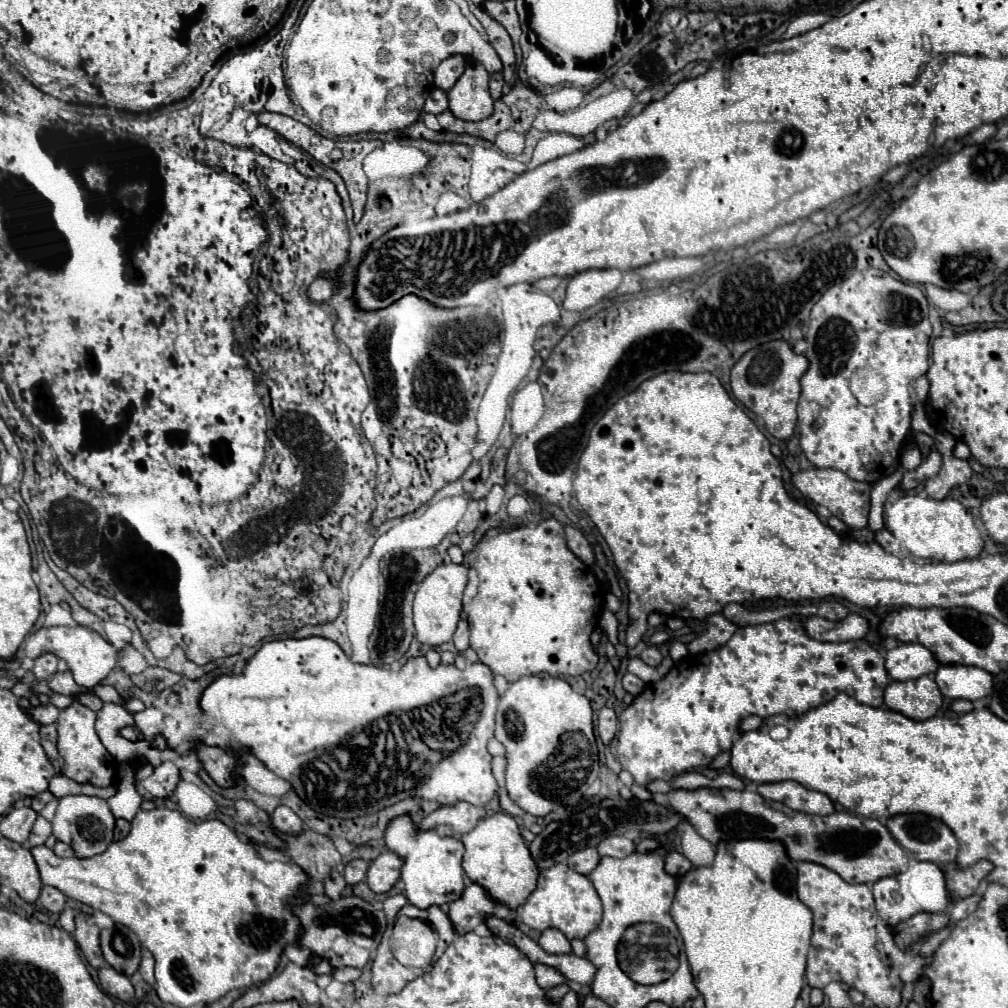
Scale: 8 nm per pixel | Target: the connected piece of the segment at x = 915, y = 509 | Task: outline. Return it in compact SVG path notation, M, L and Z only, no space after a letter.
M915 493L904 494L884 510L884 522L886 530L902 544L902 548L924 560L958 562L966 558L976 558L984 548L984 542L978 528L974 526L970 512L952 498L934 500Z

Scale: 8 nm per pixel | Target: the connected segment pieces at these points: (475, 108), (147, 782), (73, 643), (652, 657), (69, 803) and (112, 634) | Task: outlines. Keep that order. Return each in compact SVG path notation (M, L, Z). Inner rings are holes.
M468 62L464 74L448 90L450 110L462 120L484 120L494 110L494 100L488 92L488 72L480 62Z
M162 762L160 766L154 768L154 772L148 778L138 780L138 788L150 792L154 798L166 798L174 792L178 780L180 780L178 766L174 762Z
M44 626L36 632L32 632L24 640L24 654L28 658L38 658L44 652L52 652L58 658L66 660L72 674L74 674L76 684L82 686L82 688L92 688L96 684L100 684L108 676L108 672L116 666L118 656L120 656L118 648L114 648L110 642L106 642L98 632L94 632L90 628L84 628L84 626L76 626L76 628L68 628L68 626L50 626L50 628L46 628Z
M648 646L648 648L644 648L642 654L640 654L640 658L642 658L648 666L658 666L663 660L663 656L656 646Z
M62 796L58 798L58 808L56 816L52 820L52 830L54 836L66 844L70 844L76 852L78 858L90 858L96 854L102 854L110 842L112 842L112 832L114 832L114 816L106 804L106 800L96 798L96 796Z
M114 622L108 624L108 640L112 644L128 644L130 638L132 638L132 630L128 626L114 624Z

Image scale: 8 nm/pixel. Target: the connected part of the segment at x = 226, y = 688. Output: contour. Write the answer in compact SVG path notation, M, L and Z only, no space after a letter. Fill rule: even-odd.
M308 636L262 644L240 674L220 674L204 688L200 708L208 718L222 724L234 740L246 746L270 772L288 780L292 790L312 810L324 816L358 818L392 806L408 796L434 800L438 804L454 804L458 800L466 800L474 806L488 804L498 792L496 778L490 770L492 756L486 750L488 740L494 736L498 700L500 696L486 664L474 662L460 670L458 676L454 664L438 664L432 668L424 656L418 656L410 658L398 672L392 672L370 664L356 664L334 640ZM376 752L384 754L382 770Z

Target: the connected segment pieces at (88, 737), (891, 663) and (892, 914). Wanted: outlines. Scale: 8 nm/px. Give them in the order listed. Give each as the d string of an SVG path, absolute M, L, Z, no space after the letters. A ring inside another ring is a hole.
M74 700L68 708L60 710L56 728L58 728L58 766L60 772L78 784L94 784L100 788L106 788L112 784L116 774L116 760L108 754L104 744L100 742L96 730L94 730L96 712L82 706L78 700Z
M900 644L886 654L886 670L892 680L916 680L938 668L934 654L922 644Z
M912 860L906 872L874 882L872 894L874 894L874 902L876 902L876 912L880 918L910 918L918 912L940 914L950 908L948 890L944 884L944 872L934 862Z

